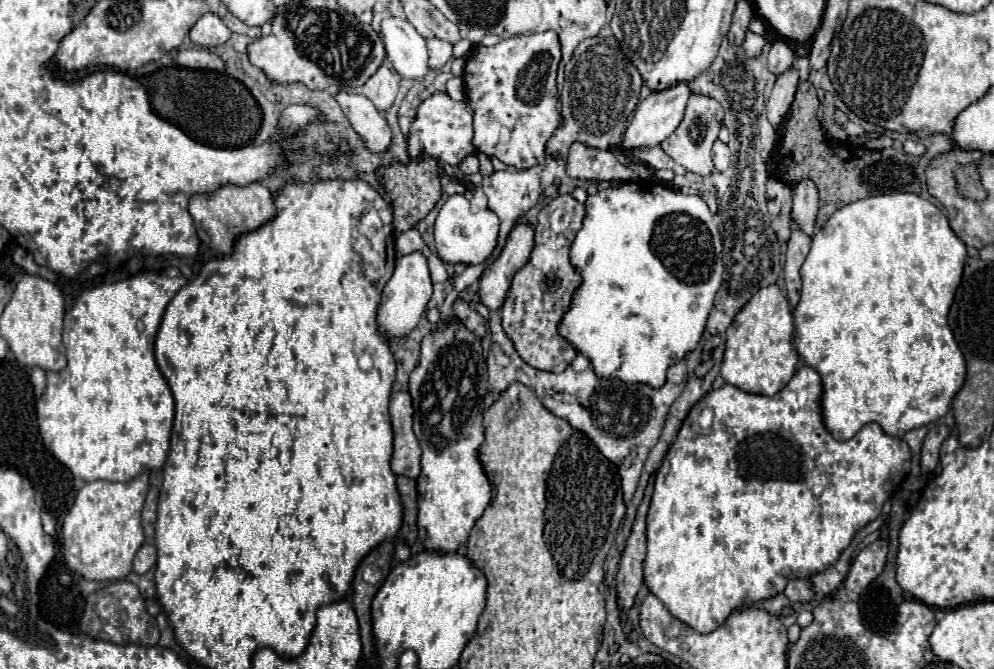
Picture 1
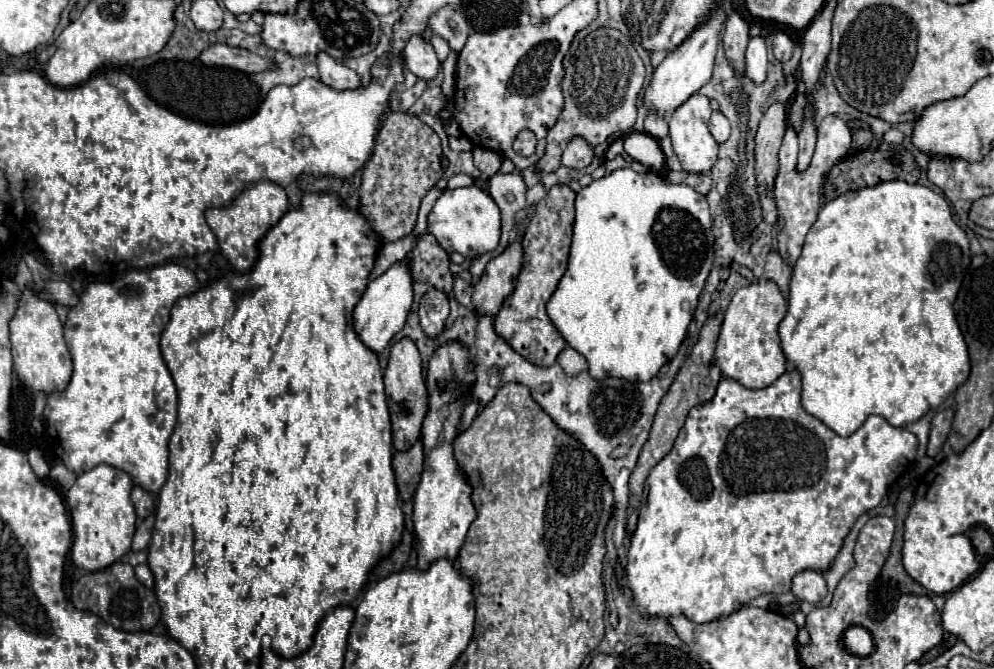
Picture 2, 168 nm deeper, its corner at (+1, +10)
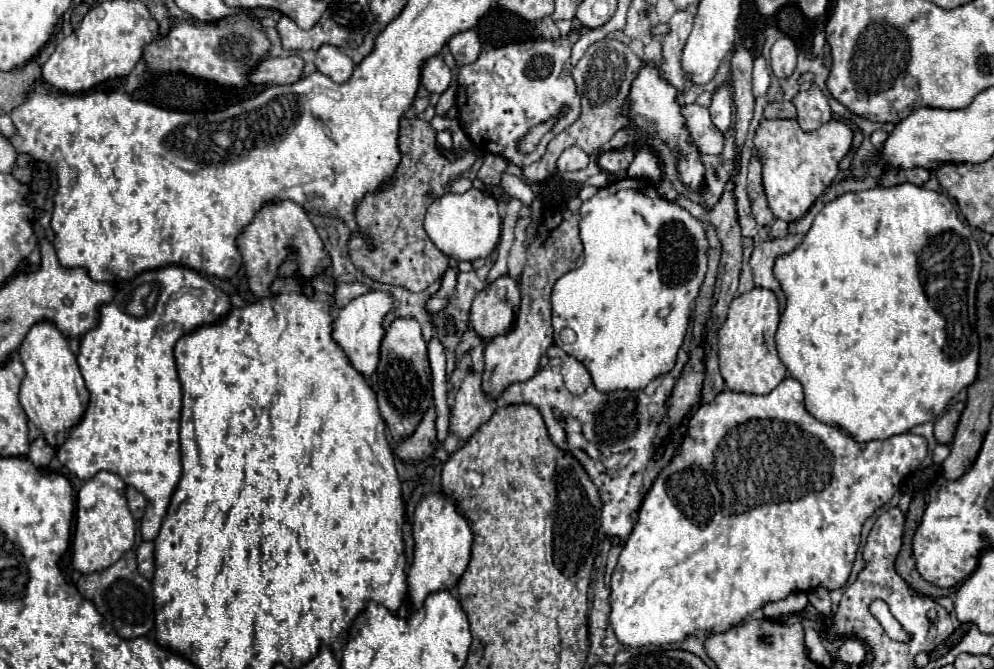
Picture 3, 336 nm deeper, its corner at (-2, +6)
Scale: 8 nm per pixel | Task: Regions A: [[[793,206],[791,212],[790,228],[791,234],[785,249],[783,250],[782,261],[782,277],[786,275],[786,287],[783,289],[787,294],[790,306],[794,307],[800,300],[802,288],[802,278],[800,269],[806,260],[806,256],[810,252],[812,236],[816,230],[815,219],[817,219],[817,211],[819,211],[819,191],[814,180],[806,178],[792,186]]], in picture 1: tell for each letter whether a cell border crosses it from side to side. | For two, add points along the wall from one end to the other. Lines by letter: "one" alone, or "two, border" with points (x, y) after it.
A: two, border (792, 218), (801, 228), (811, 236)

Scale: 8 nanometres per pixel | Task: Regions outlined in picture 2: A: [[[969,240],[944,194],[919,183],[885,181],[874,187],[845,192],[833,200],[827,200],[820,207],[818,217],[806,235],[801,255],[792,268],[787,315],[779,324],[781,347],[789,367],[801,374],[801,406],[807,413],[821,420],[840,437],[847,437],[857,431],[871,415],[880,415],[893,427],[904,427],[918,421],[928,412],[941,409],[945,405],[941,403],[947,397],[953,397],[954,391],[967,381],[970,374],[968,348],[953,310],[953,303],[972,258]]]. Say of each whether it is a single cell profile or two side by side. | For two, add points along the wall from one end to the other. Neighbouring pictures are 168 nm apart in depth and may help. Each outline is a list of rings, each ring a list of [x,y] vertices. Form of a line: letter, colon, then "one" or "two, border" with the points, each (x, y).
A: one

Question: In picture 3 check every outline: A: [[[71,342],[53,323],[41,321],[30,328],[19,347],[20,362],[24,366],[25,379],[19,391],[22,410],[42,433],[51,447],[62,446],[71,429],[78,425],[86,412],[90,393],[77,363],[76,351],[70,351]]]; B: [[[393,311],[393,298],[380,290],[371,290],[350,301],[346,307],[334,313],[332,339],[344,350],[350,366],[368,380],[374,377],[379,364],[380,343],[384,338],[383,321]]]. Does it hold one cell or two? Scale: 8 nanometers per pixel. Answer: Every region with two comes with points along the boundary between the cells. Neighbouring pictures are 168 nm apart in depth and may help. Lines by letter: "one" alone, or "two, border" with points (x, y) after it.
A: one
B: one

